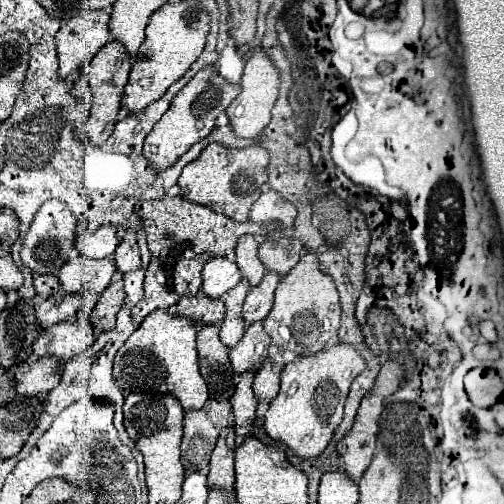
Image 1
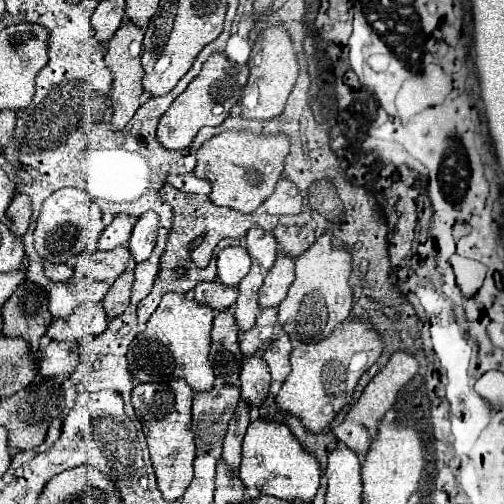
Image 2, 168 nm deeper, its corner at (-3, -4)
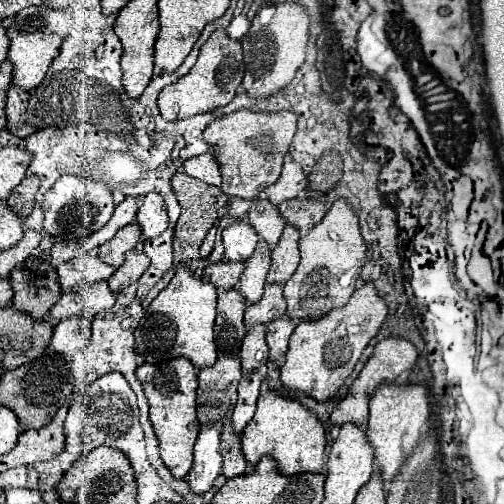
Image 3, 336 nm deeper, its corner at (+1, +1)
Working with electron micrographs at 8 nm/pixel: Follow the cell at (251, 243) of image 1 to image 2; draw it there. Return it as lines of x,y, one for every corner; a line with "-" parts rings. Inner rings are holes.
251,227
245,235
245,249
253,261
259,263
263,271
269,271
277,257
277,243
275,237
269,231
263,231
261,227

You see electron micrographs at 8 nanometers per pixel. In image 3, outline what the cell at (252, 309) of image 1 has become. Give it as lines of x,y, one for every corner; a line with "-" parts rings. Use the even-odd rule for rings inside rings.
291,224
285,226
283,236
275,250
271,252
271,270
267,274
267,284
287,282
299,266
299,230

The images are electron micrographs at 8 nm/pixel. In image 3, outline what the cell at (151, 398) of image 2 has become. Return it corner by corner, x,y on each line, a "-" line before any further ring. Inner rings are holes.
183,356
167,360
163,364
141,364
137,378
143,382
145,396
151,404
149,418
159,440
159,452
165,466
175,478
183,478
193,464
193,444
199,434
197,420
197,368

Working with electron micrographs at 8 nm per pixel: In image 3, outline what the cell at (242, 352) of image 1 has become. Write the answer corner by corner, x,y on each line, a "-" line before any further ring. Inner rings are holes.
267,284
263,298
253,304
247,306
245,310
245,328
253,328
255,324
265,324
271,320
277,320
285,314
287,302
283,298
283,286
285,284

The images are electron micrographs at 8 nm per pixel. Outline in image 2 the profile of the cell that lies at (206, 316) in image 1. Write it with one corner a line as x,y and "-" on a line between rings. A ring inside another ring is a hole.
215,281
209,283
199,283
193,289
193,299
199,305
209,305
213,311
223,311
235,305
237,299
237,287
223,287

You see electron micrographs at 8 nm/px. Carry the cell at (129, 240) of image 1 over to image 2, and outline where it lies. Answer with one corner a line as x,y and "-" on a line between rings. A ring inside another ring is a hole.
153,211
143,213
135,223
129,239
129,253
135,259
135,263
143,263
149,259
157,241
157,223
159,217

